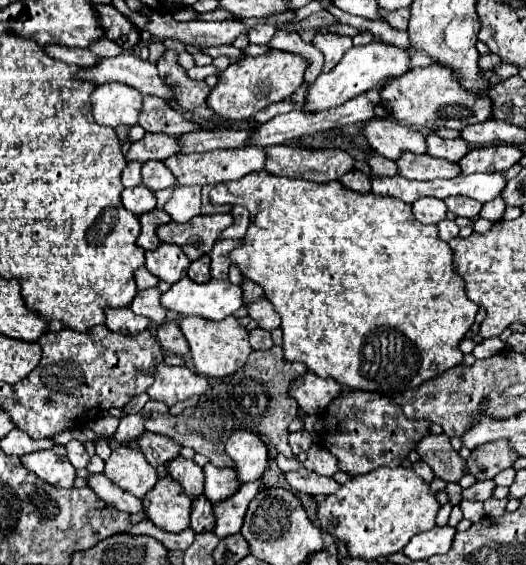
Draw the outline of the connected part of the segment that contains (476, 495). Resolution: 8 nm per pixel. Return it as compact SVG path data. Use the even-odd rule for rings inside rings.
M482 480L482 482L476 482L474 486L466 488L462 492L462 498L464 500L480 500L480 502L484 502L486 498L492 496L492 490L494 490L494 482L492 480Z

